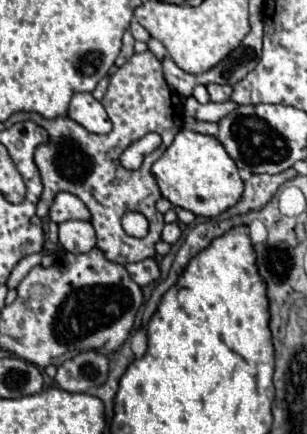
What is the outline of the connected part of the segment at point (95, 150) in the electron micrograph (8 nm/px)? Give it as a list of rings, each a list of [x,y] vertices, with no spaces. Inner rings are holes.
[[[152,52],[134,54],[118,72],[110,78],[108,92],[102,101],[114,128],[110,134],[90,134],[84,126],[76,124],[68,116],[60,118],[36,118],[38,126],[48,132],[48,142],[36,146],[34,162],[42,176],[42,196],[38,202],[38,216],[46,218],[48,208],[54,202],[58,192],[70,192],[78,196],[92,214],[92,226],[98,236],[98,248],[106,254],[108,260],[118,264],[140,262],[146,258],[154,258],[156,250],[154,244],[160,240],[164,228],[164,216],[156,210],[156,202],[162,198],[156,180],[150,174],[150,166],[164,154],[164,150],[172,144],[174,136],[184,126],[184,108],[182,100],[174,90],[164,82],[162,76],[162,62]],[[178,104],[178,114],[176,114]],[[148,132],[158,132],[162,136],[162,146],[152,154],[144,156],[140,170],[126,170],[120,164],[120,154],[136,140],[146,136]],[[126,212],[140,212],[148,218],[150,230],[144,238],[128,236],[122,230],[122,216]]]

